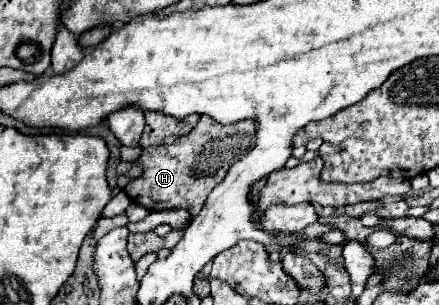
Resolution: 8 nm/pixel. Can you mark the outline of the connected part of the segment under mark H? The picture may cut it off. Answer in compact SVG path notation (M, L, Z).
M200 117L198 125L184 137L178 137L172 145L160 145L160 147L148 147L140 159L138 165L142 167L142 175L128 181L124 191L130 195L130 199L138 205L144 205L150 211L164 211L164 209L184 209L192 217L196 217L208 197L208 193L220 185L220 179L224 179L224 173L228 173L228 165L232 161L238 161L248 153L248 149L254 149L256 145L256 125L252 121L236 121L232 125L220 125L212 121L212 117Z

